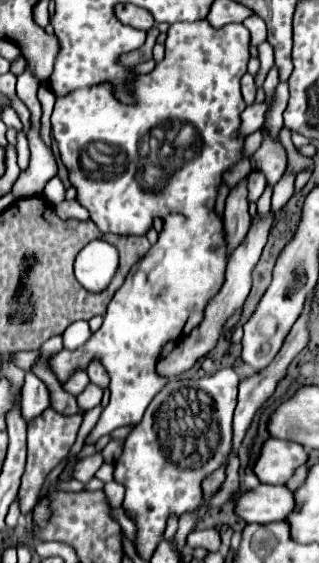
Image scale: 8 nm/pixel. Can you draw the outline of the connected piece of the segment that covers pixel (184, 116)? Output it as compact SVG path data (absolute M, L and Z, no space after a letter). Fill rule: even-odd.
M206 19L196 23L174 23L168 29L166 57L154 67L152 73L138 77L138 105L124 105L116 101L108 85L78 89L56 99L52 113L52 133L58 143L62 163L70 173L70 183L78 191L78 201L90 211L90 219L96 223L100 233L146 235L154 217L166 219L170 213L182 213L188 217L200 207L214 207L216 193L222 183L222 173L240 161L240 149L244 141L238 135L240 113L244 111L240 79L246 73L246 63L250 57L248 43L250 33L242 23L224 25L220 29L214 29ZM166 121L190 123L198 131L202 145L192 161L176 169L176 183L144 187L138 181L138 145L152 127L164 125Z

